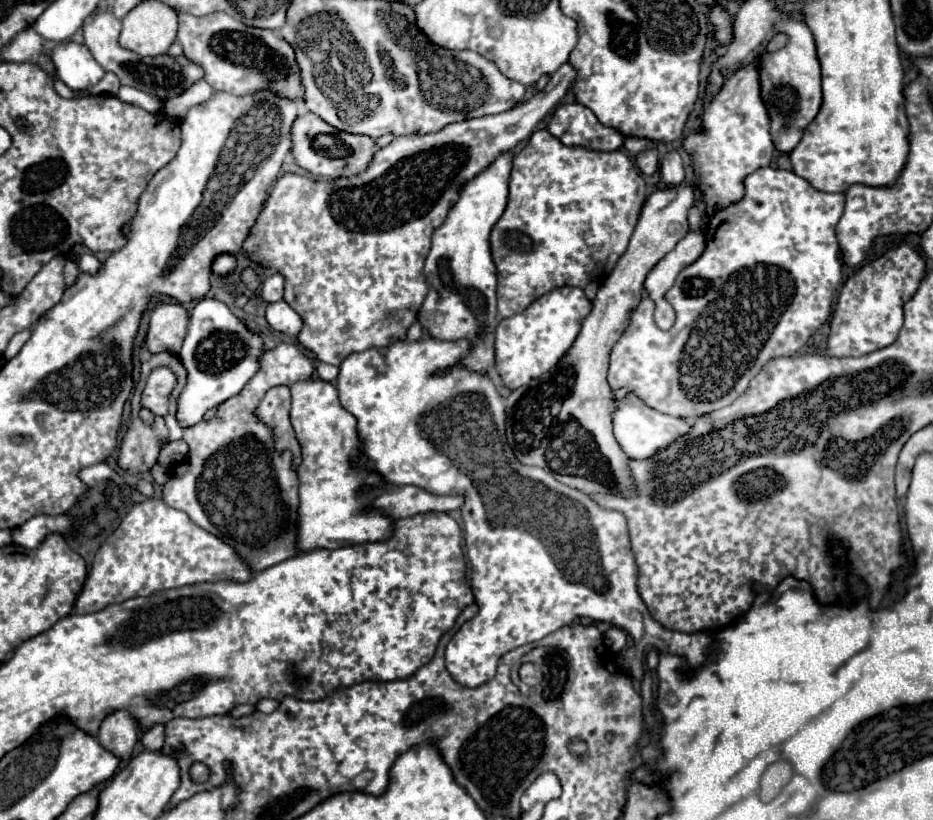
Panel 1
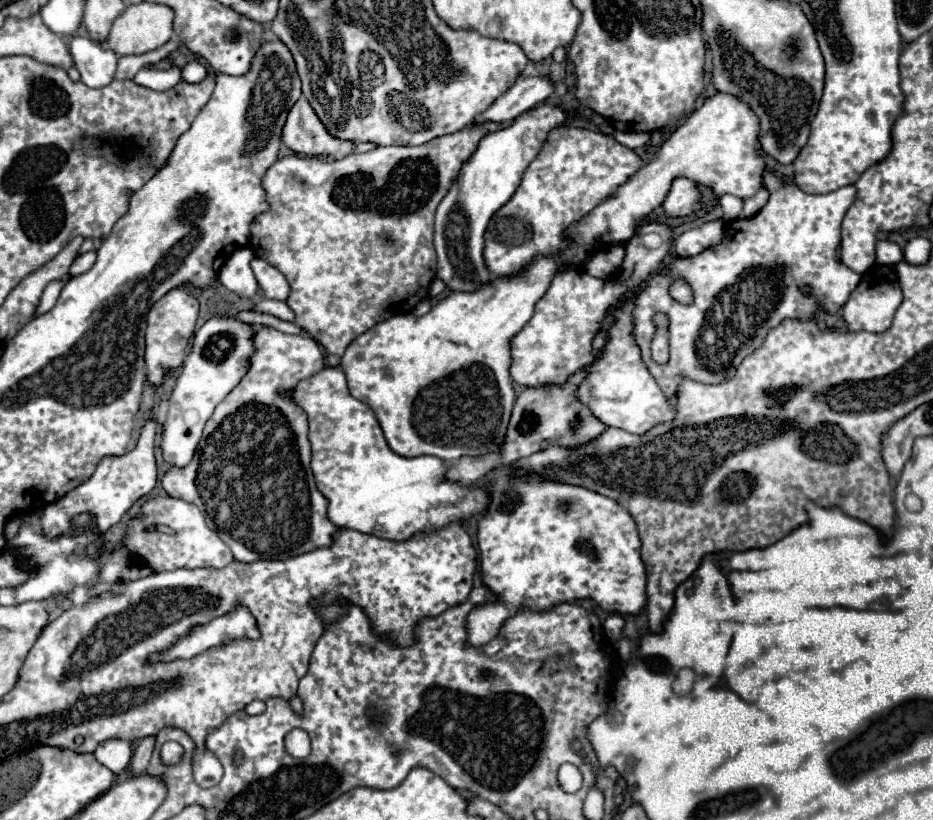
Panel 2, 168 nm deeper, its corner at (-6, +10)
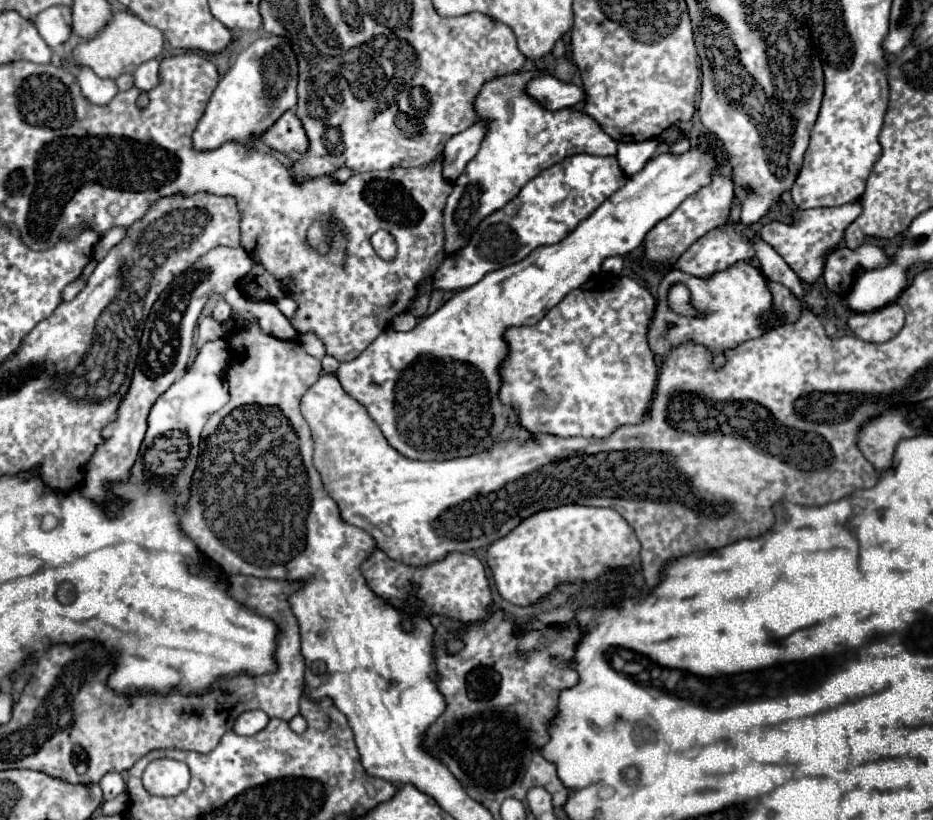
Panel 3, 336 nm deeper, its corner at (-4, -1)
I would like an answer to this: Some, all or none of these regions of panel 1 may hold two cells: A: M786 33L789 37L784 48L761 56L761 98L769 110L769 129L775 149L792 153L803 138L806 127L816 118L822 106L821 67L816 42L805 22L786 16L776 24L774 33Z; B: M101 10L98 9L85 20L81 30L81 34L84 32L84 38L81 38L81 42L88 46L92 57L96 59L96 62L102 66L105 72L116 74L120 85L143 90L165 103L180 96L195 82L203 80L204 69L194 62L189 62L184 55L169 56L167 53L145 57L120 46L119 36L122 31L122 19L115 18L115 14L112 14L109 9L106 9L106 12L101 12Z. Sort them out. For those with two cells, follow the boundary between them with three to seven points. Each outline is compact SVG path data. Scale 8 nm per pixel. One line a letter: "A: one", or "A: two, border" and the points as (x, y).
A: one
B: one

